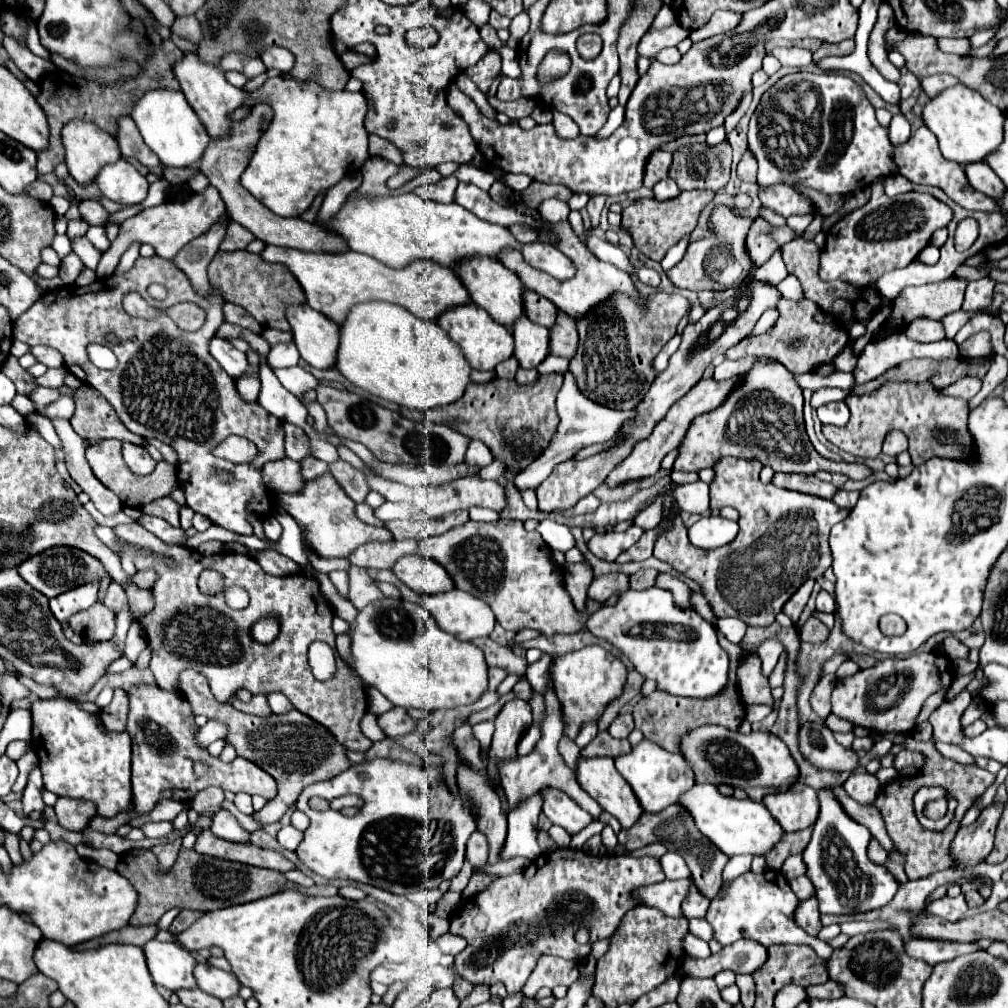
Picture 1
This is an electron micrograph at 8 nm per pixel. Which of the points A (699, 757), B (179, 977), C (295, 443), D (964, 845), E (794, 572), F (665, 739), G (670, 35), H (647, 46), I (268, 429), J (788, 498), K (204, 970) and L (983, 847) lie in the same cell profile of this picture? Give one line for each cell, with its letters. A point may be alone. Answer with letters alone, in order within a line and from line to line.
A
B
C
D L
E J
F
G H
I
K

